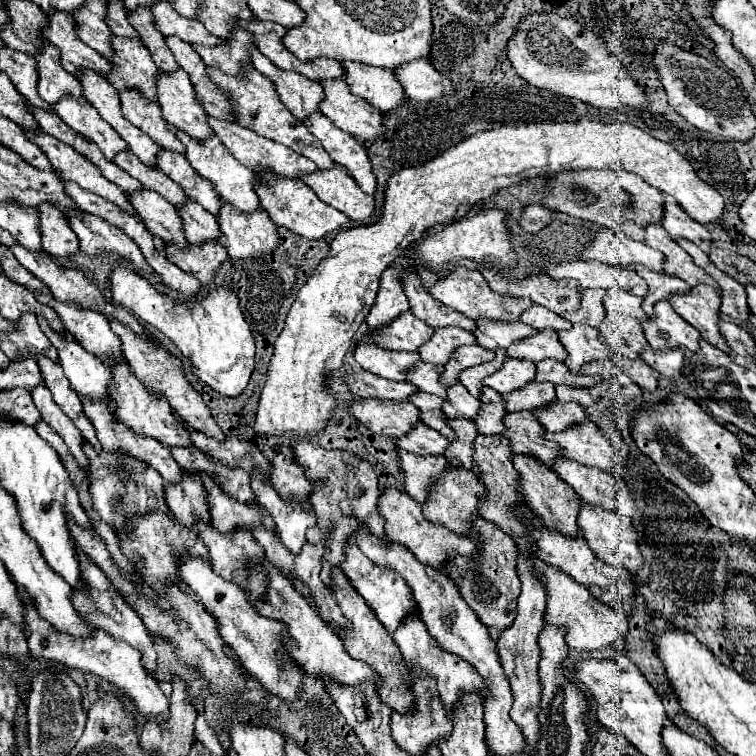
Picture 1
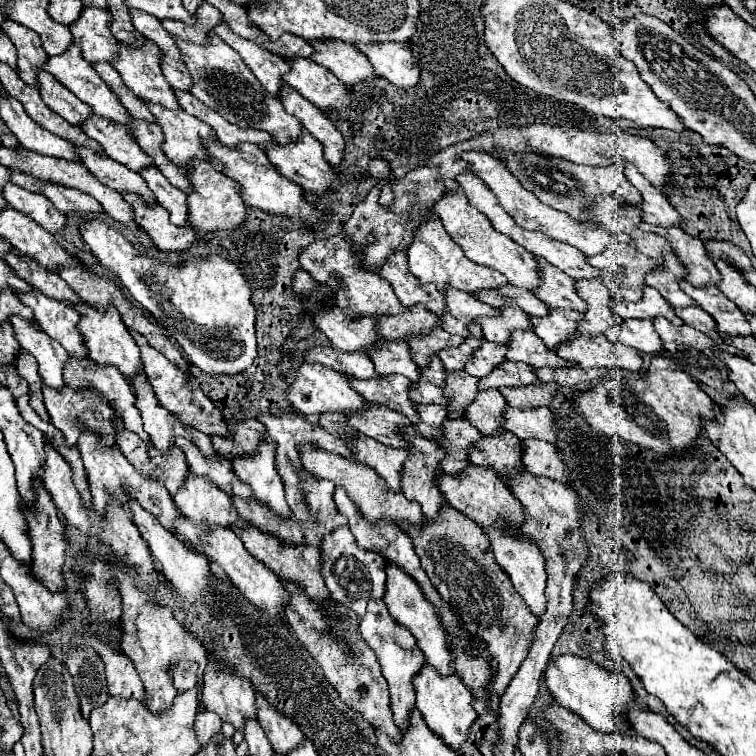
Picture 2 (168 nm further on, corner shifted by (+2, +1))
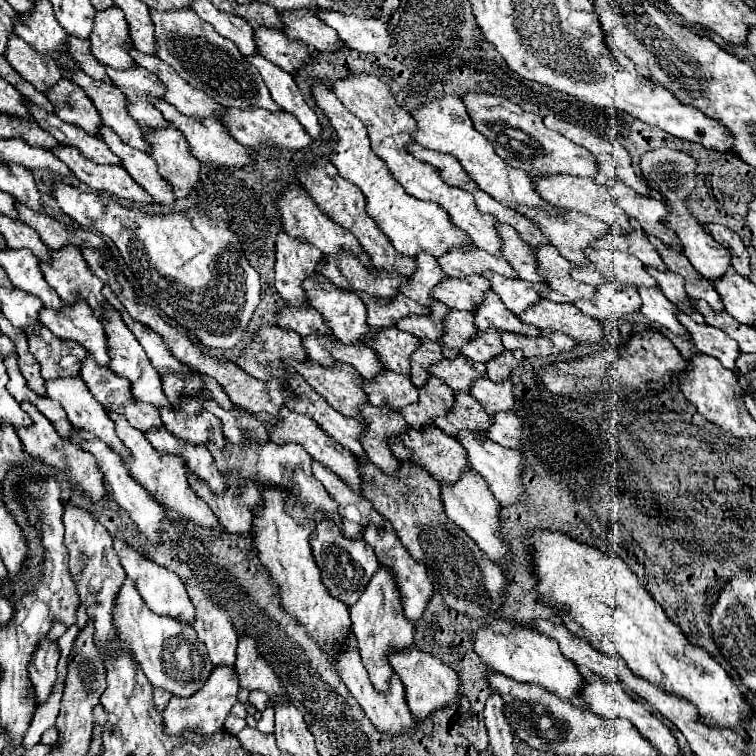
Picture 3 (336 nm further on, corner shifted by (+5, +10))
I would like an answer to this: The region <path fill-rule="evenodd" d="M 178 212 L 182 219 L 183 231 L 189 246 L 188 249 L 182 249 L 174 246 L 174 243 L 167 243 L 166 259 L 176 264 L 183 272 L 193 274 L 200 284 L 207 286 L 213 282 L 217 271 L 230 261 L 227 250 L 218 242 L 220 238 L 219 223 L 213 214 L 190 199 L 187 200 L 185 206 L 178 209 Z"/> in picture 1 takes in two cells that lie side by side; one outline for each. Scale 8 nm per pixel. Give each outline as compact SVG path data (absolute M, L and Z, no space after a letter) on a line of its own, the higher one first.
M188 199L178 212L189 245L219 241L220 231L217 219L199 203Z
M219 242L189 245L188 249L167 243L166 259L176 264L183 272L193 274L200 284L207 286L213 282L217 271L230 261L230 256Z

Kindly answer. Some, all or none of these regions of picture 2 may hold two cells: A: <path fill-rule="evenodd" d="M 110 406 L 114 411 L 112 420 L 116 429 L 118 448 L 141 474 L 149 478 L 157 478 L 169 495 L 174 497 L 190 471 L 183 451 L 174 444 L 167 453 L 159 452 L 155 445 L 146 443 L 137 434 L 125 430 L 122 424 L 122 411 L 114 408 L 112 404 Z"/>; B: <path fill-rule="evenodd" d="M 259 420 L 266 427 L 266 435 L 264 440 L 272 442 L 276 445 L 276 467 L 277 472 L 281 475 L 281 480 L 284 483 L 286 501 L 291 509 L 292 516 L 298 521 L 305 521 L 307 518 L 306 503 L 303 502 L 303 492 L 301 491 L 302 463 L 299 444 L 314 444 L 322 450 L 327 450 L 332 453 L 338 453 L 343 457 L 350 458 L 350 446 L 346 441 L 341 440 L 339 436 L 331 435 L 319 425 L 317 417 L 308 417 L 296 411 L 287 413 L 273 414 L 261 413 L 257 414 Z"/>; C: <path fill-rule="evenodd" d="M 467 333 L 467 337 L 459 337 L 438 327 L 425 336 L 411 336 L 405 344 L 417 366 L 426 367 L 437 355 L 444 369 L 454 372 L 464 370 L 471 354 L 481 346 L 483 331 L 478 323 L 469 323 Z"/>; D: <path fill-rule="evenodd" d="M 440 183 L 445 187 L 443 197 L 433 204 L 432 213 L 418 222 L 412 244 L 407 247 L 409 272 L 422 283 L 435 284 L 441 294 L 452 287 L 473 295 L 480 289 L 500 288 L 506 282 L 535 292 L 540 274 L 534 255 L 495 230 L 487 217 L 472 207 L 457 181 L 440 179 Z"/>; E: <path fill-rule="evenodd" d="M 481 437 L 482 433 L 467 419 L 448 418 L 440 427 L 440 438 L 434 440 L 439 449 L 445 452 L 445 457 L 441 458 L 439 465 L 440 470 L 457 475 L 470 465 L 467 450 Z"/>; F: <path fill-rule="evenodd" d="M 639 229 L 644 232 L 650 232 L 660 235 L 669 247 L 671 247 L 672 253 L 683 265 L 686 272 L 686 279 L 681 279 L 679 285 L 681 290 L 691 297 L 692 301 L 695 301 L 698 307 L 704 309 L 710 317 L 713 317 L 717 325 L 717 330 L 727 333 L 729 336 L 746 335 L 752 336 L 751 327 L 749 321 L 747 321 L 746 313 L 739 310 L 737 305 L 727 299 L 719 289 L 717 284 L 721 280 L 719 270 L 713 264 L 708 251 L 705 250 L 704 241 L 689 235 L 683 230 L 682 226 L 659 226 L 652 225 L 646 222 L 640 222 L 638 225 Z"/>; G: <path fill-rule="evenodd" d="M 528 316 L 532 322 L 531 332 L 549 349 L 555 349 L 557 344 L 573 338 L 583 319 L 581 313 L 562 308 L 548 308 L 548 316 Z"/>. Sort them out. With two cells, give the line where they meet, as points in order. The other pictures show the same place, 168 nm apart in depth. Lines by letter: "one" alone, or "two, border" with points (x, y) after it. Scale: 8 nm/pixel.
A: one
B: one
C: two, border (464, 337), (459, 344), (443, 348), (437, 355)
D: two, border (432, 212), (438, 217), (444, 231), (470, 260), (494, 268), (506, 281)
E: one
F: two, border (685, 279), (694, 285), (716, 286)
G: one

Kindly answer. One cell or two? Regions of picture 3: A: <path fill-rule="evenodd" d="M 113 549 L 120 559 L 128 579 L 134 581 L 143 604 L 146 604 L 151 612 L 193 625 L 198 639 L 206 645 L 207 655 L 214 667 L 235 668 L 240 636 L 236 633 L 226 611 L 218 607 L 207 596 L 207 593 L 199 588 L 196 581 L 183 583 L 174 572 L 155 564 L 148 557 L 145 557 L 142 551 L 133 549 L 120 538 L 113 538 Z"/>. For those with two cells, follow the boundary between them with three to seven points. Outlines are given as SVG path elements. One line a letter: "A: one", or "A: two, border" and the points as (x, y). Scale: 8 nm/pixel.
A: two, border (185, 583), (186, 594), (194, 608), (193, 624)

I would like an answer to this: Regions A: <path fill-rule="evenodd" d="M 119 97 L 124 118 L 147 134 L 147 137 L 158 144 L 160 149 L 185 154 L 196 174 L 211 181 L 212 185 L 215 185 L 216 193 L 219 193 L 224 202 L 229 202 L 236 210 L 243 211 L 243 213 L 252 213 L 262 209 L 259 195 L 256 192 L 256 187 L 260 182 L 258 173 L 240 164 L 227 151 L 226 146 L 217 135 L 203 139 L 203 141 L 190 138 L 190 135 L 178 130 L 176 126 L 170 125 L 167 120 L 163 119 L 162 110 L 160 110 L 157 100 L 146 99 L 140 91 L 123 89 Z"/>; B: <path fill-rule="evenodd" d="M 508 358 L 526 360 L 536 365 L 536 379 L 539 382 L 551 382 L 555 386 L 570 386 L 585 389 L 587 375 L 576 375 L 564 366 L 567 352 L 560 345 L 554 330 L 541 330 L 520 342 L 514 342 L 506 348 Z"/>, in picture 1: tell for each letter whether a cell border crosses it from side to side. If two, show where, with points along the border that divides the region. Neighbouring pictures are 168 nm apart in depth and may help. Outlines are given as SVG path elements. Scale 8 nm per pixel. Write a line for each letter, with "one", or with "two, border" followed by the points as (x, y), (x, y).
A: two, border (170, 125), (169, 129), (180, 141), (185, 153)
B: two, border (563, 363), (548, 357), (543, 358), (536, 365)

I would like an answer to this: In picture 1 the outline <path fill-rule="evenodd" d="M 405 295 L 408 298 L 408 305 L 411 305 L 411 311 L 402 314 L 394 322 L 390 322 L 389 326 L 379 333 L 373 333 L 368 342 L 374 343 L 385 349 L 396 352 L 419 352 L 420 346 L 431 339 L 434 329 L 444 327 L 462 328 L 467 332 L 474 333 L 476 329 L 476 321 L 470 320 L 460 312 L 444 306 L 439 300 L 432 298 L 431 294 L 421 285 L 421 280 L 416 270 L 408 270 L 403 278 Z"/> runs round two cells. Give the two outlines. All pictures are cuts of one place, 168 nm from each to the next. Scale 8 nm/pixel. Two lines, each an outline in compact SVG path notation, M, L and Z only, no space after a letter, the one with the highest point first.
M408 270L403 278L405 295L411 313L420 318L432 330L444 327L462 328L474 333L476 321L470 320L460 312L444 306L439 300L432 298L431 294L421 285L416 270Z
M409 311L390 322L384 330L373 333L368 342L396 352L419 352L432 333L430 326Z

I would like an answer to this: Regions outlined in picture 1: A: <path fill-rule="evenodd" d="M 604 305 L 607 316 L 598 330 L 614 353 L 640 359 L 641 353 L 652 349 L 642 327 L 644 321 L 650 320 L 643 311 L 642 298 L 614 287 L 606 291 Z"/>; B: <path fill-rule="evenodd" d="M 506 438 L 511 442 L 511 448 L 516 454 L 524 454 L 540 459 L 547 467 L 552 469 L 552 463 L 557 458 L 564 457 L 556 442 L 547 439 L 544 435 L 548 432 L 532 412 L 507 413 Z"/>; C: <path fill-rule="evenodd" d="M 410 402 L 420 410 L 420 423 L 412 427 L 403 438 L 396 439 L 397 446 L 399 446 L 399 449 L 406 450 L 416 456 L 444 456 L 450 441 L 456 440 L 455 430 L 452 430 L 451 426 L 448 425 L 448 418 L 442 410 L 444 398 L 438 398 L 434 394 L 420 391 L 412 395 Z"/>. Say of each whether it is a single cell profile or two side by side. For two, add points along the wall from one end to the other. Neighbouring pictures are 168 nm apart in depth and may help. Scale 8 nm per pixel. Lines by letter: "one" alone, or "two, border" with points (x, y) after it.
A: one
B: one
C: two, border (420, 423), (428, 425), (450, 440)

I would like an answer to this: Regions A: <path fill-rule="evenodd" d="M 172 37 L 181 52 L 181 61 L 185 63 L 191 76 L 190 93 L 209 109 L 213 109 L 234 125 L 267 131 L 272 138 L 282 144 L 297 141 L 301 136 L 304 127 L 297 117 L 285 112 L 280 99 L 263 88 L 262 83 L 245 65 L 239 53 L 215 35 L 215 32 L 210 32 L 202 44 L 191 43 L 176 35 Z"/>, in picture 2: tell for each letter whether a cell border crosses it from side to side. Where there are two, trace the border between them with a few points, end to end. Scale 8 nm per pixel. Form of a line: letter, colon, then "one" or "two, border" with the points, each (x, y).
A: one

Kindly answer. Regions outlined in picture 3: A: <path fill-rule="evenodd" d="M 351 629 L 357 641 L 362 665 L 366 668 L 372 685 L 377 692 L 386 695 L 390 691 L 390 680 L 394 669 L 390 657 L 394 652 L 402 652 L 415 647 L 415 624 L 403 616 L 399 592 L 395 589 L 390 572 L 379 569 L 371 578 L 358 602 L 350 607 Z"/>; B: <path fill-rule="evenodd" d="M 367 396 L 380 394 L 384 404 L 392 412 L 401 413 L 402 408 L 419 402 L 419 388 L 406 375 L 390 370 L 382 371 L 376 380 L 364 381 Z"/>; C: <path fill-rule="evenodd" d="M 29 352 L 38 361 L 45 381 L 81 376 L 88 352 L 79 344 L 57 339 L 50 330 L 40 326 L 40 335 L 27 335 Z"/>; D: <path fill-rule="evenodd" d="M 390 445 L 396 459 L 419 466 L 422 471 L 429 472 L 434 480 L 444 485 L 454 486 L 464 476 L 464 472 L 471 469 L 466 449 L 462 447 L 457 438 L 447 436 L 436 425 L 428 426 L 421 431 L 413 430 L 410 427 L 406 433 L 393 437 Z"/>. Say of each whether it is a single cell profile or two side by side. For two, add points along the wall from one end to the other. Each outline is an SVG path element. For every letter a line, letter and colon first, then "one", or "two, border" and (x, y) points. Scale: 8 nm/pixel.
A: one
B: one
C: one
D: one

